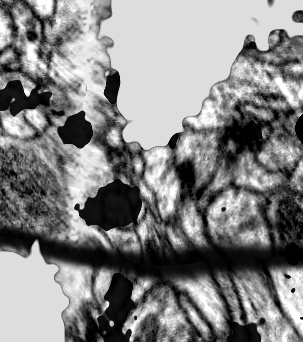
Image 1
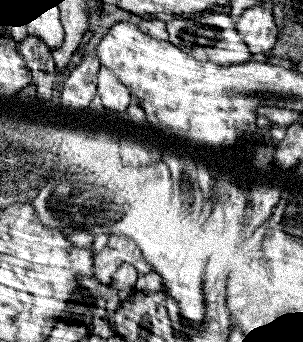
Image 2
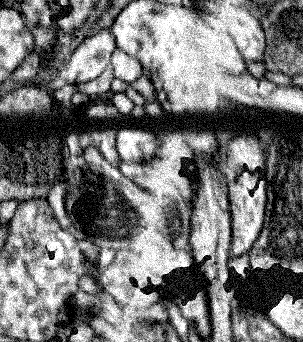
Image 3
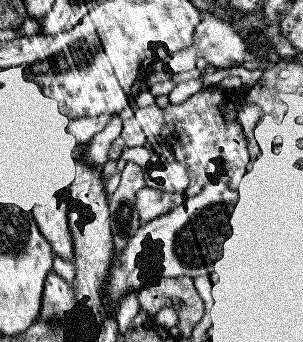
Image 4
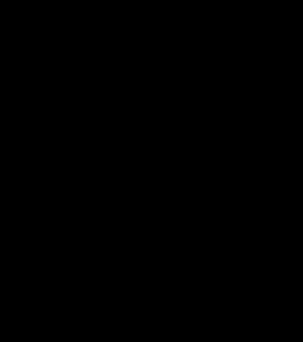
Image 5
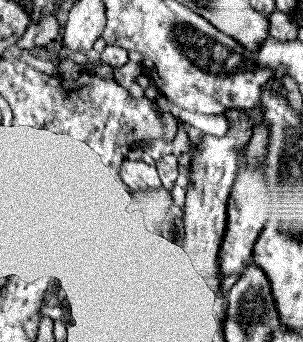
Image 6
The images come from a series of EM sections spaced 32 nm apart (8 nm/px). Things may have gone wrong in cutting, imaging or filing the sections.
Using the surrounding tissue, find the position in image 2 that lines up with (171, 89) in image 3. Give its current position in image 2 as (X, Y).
(163, 111)

